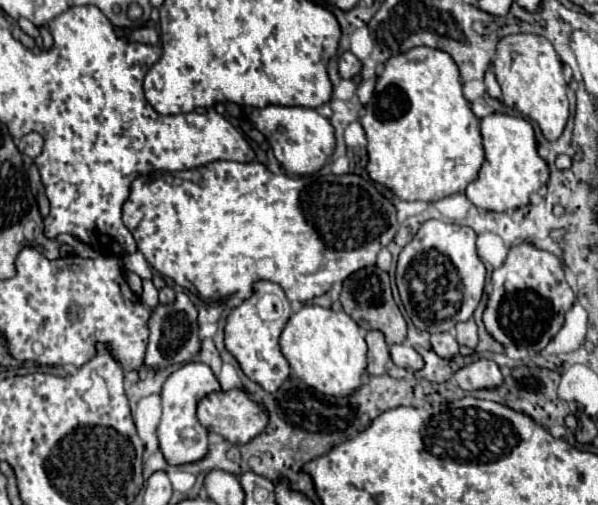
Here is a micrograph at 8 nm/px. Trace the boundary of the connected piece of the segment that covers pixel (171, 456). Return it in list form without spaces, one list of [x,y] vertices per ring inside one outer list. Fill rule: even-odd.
[[[186,363],[176,369],[162,387],[162,419],[158,425],[158,441],[160,451],[164,453],[166,461],[172,465],[194,463],[202,459],[208,451],[208,431],[202,431],[202,425],[196,419],[196,405],[208,393],[222,391],[216,375],[206,363]]]

